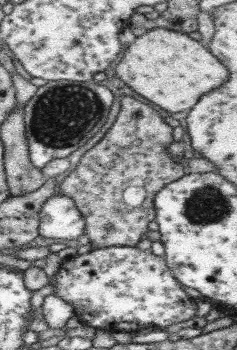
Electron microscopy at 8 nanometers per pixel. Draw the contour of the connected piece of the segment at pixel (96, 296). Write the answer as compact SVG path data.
M112 246L78 255L73 253L64 258L59 271L50 283L56 283L56 294L74 307L80 323L102 330L137 332L148 326L168 327L173 323L186 321L196 315L197 300L188 296L184 285L176 280L168 268L164 256L158 257L152 250L140 250L136 246Z

